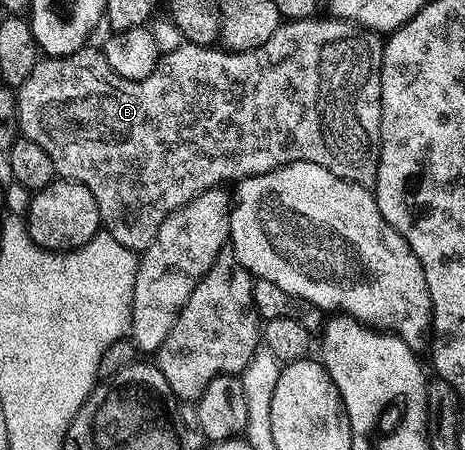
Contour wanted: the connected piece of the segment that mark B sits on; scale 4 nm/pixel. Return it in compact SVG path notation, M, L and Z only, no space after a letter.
M289 19L286 20L263 43L263 47L255 47L246 53L226 51L221 47L207 45L181 44L178 49L164 54L161 61L142 81L123 79L111 71L104 52L100 48L86 47L66 57L45 57L38 60L35 71L27 75L27 79L16 90L17 124L20 136L31 139L51 155L51 163L55 163L57 177L67 181L78 181L91 195L95 195L95 203L99 207L99 215L104 232L115 239L115 243L123 243L123 247L134 251L144 251L151 247L155 235L159 235L159 227L163 227L163 219L167 219L176 209L182 209L208 189L224 186L224 181L236 183L242 177L254 177L260 173L270 173L281 165L290 165L296 161L319 163L319 167L327 167L331 175L344 181L354 181L357 185L376 186L377 164L381 158L381 64L385 41L382 34L365 29L354 21L328 19Z

